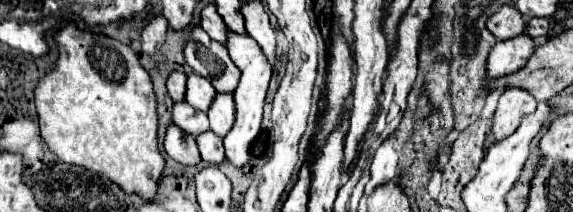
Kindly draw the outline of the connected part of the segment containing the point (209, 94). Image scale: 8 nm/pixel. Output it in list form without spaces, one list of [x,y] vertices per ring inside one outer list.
[[[189,73],[187,75],[187,91],[185,91],[185,101],[189,105],[193,105],[199,111],[207,111],[211,101],[215,97],[215,89],[213,85],[209,85],[209,81],[197,73]]]

